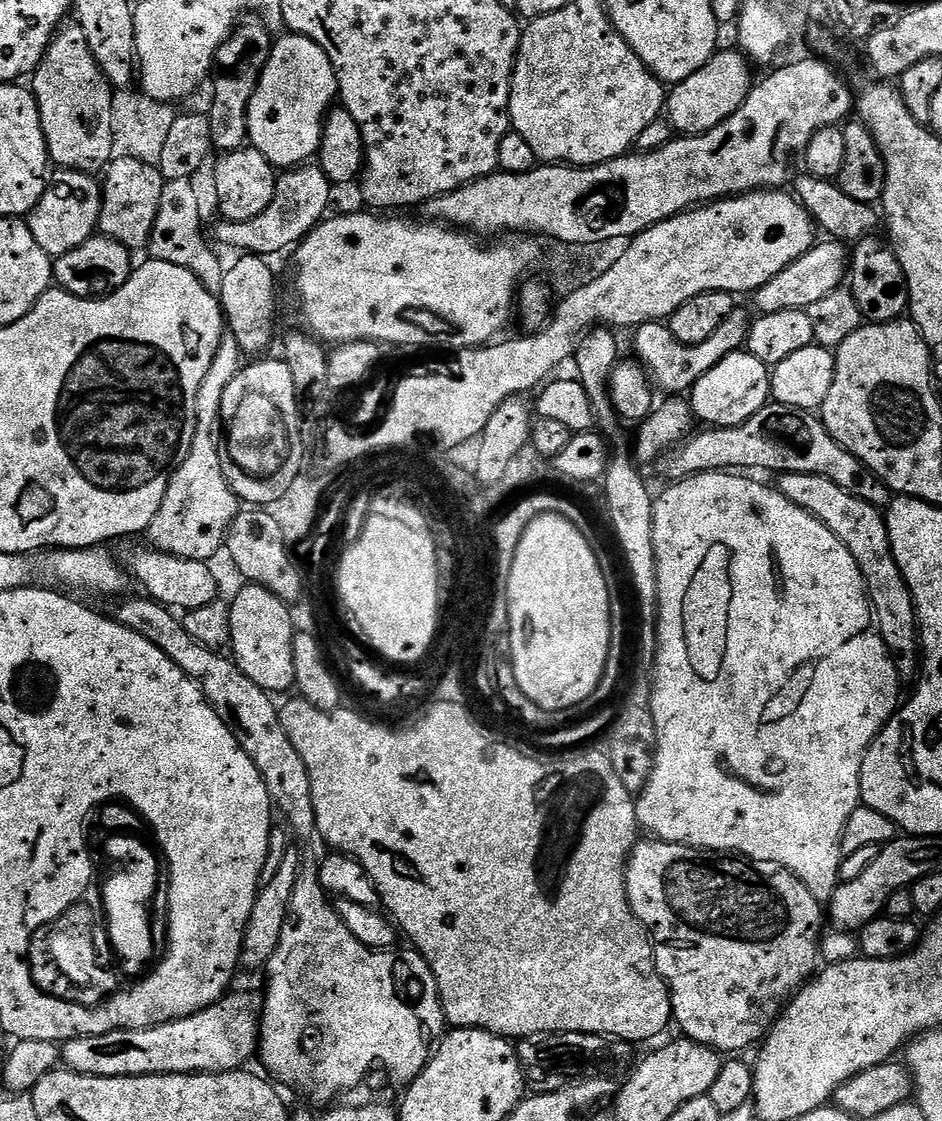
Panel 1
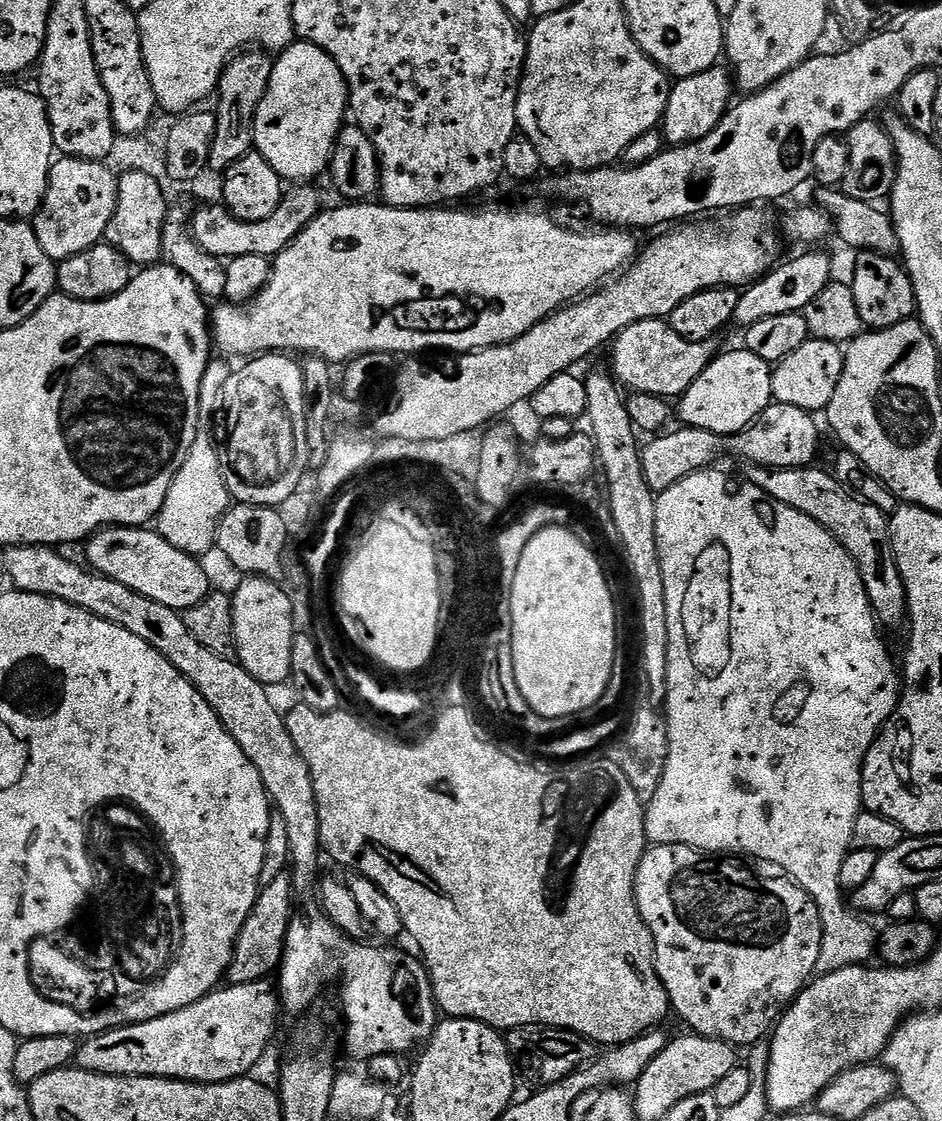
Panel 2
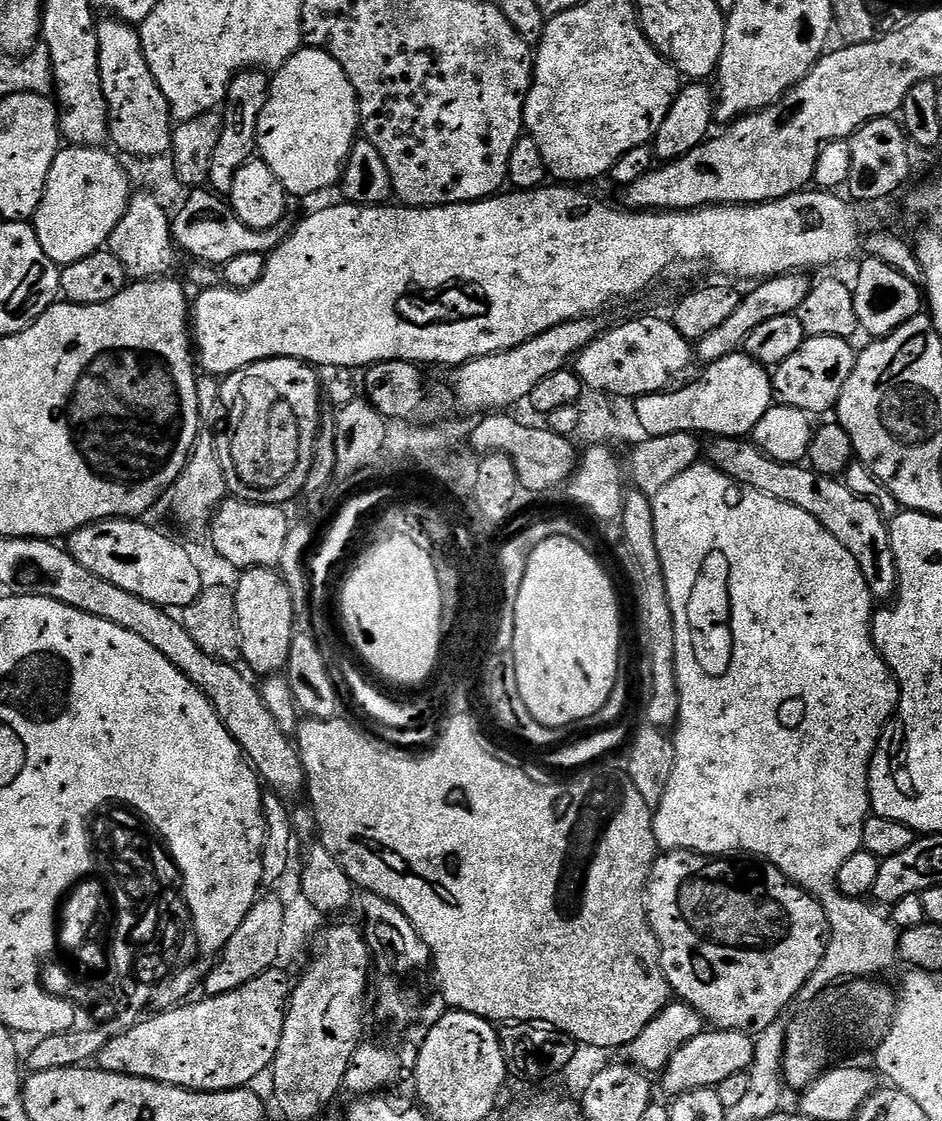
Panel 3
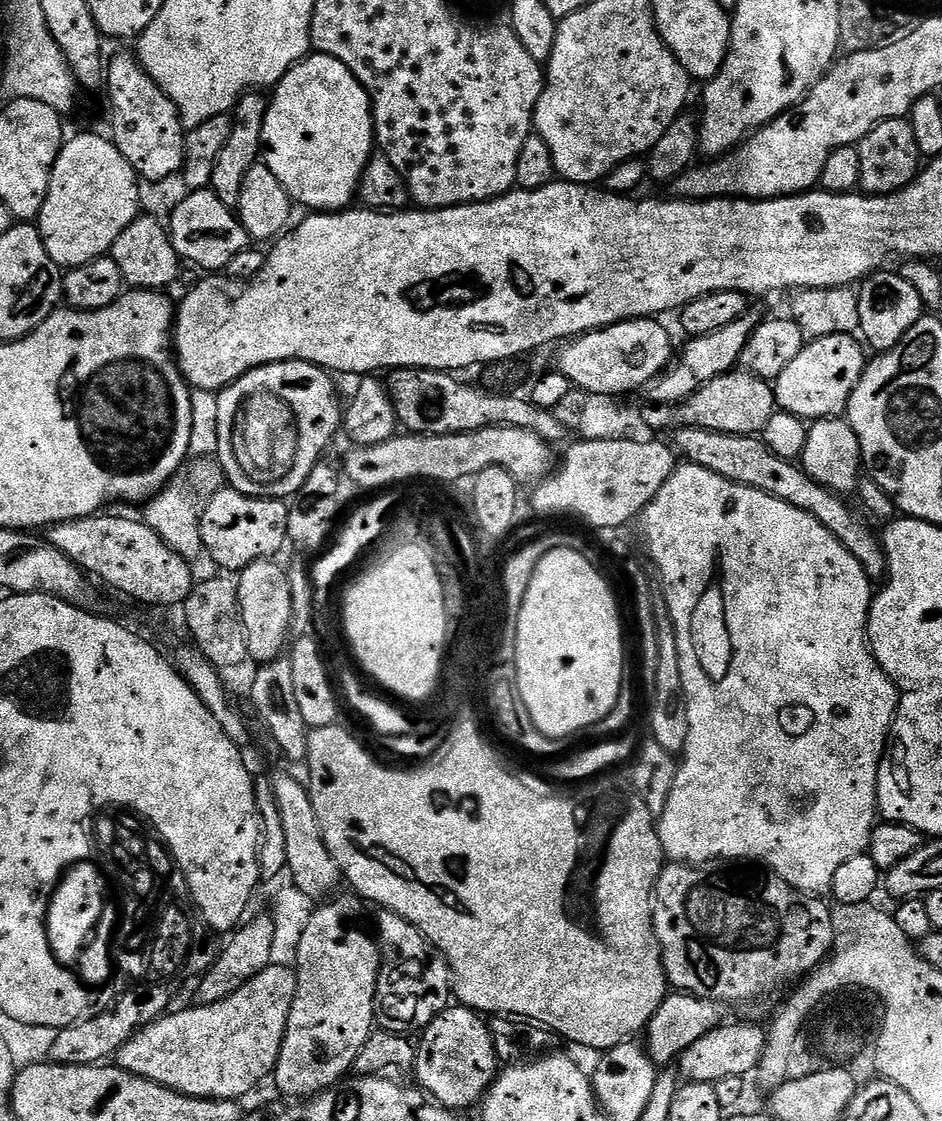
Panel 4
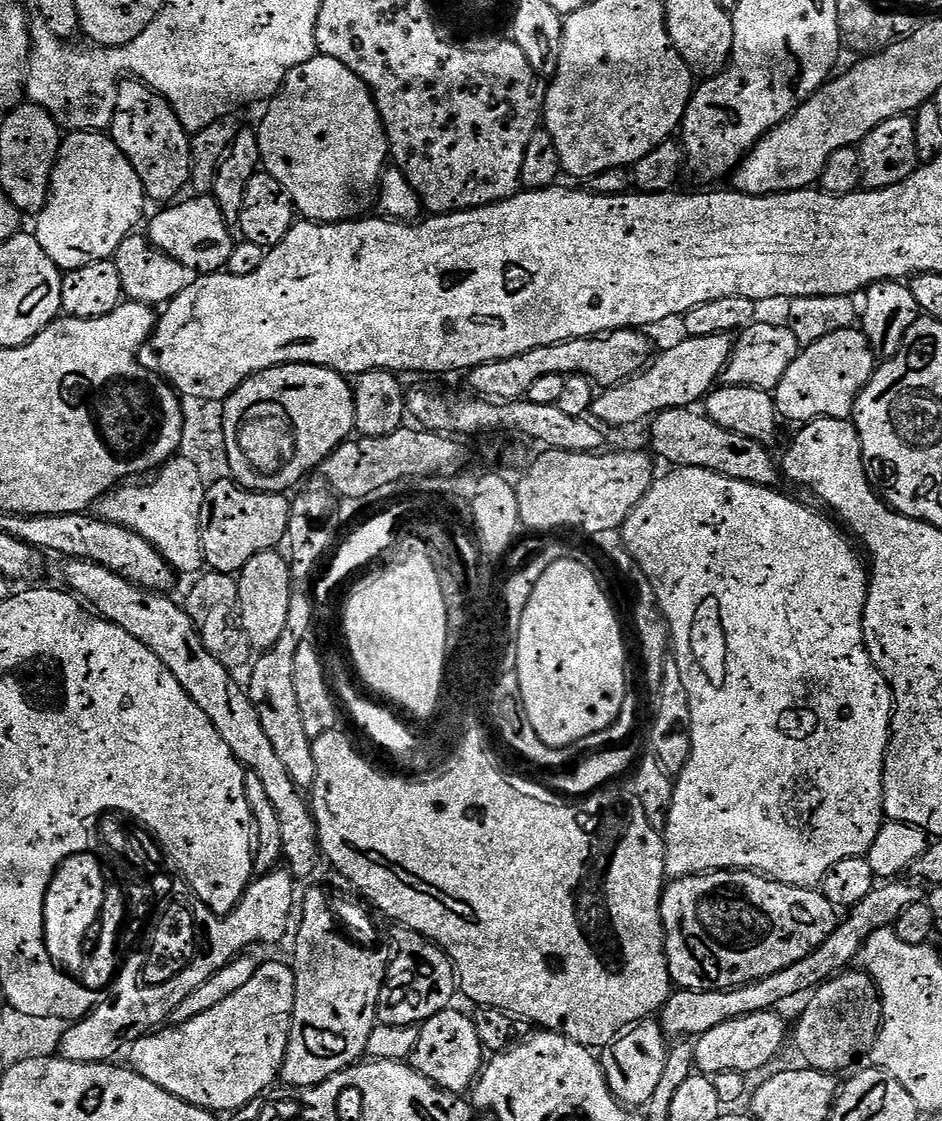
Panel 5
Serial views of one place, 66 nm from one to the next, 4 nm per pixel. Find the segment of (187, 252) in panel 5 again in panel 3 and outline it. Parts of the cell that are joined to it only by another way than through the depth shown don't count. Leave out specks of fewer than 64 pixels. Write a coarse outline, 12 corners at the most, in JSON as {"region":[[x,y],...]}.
{"region":[[192,190],[172,235],[193,261],[223,266],[270,254],[283,227],[253,232],[231,212],[216,232],[217,193]]}

